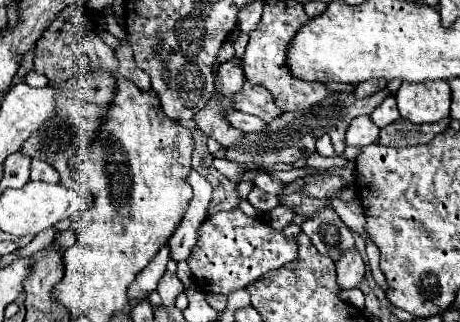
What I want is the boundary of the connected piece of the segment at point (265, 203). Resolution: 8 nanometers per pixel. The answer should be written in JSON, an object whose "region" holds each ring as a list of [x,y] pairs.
{"region":[[[252,187],[250,195],[248,195],[248,201],[262,213],[268,213],[270,209],[274,209],[278,205],[278,197],[272,197],[272,195],[266,195],[262,191],[258,191],[258,187]]]}

